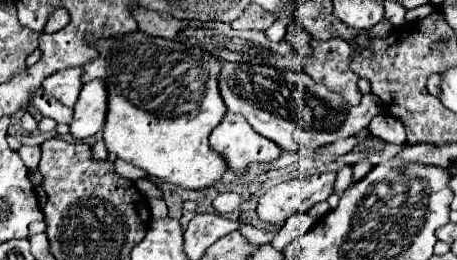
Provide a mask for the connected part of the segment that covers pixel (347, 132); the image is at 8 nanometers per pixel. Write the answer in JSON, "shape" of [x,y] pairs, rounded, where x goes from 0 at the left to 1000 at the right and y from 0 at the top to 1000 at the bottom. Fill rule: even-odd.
{"shape":[[[492,242],[479,288],[479,342],[497,427],[532,442],[562,512],[632,588],[689,588],[737,535],[772,527],[803,496],[807,465],[834,427],[825,404],[829,373],[816,358],[794,365],[786,404],[759,404],[751,373],[689,319],[672,281],[597,265],[584,250]]]}

